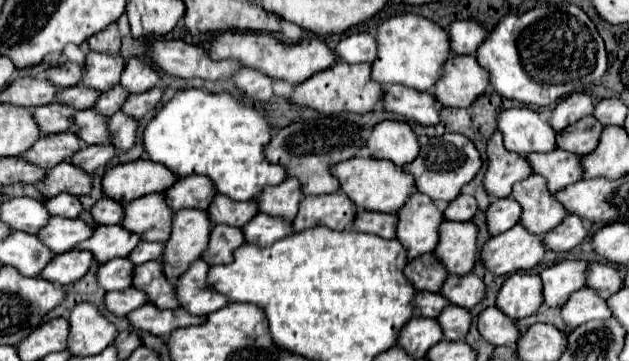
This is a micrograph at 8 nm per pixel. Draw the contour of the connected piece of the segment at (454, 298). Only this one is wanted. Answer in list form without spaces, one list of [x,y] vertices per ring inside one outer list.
[[[448,276],[440,288],[440,294],[454,306],[470,310],[484,298],[484,282],[474,276]]]

